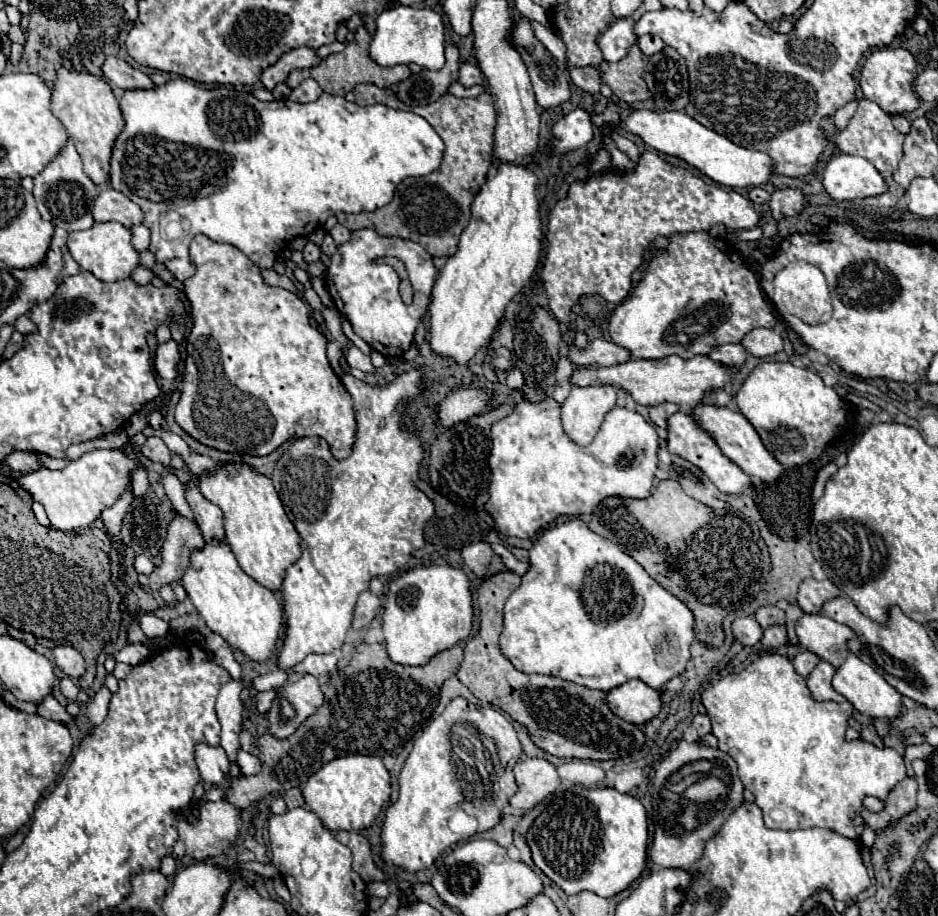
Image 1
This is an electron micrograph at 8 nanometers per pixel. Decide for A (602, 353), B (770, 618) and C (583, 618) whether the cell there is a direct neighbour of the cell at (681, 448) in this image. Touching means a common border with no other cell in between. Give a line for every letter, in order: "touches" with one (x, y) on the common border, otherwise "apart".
A: apart
B: apart
C: apart

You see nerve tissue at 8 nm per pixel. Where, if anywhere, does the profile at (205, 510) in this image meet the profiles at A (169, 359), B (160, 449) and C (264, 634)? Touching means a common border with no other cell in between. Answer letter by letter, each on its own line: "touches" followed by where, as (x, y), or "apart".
A: apart
B: apart
C: touches (216, 537)

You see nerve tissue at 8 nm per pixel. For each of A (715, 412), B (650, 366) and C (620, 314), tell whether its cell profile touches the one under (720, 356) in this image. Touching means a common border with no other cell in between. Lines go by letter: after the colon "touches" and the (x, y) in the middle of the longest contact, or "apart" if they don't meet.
A: apart
B: touches (720, 363)
C: touches (723, 344)

